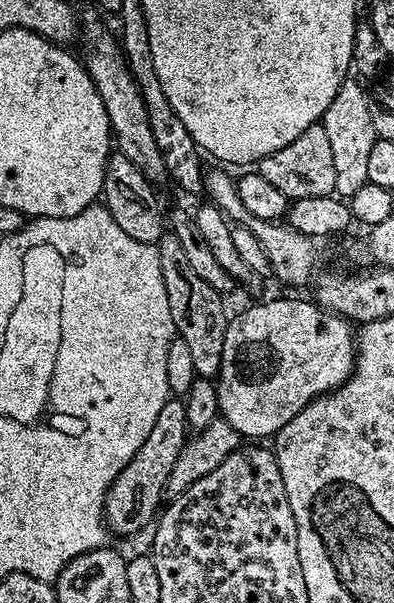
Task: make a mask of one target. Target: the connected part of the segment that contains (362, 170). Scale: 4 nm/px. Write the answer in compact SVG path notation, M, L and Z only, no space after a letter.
M347 80L336 92L332 104L328 104L320 123L324 132L328 132L328 140L332 144L332 164L336 167L334 188L337 197L343 200L350 199L359 188L364 188L364 184L368 182L368 155L372 152L372 144L375 140L374 129L372 128L372 112L370 111L371 101L371 95L366 95L366 90L360 83Z

